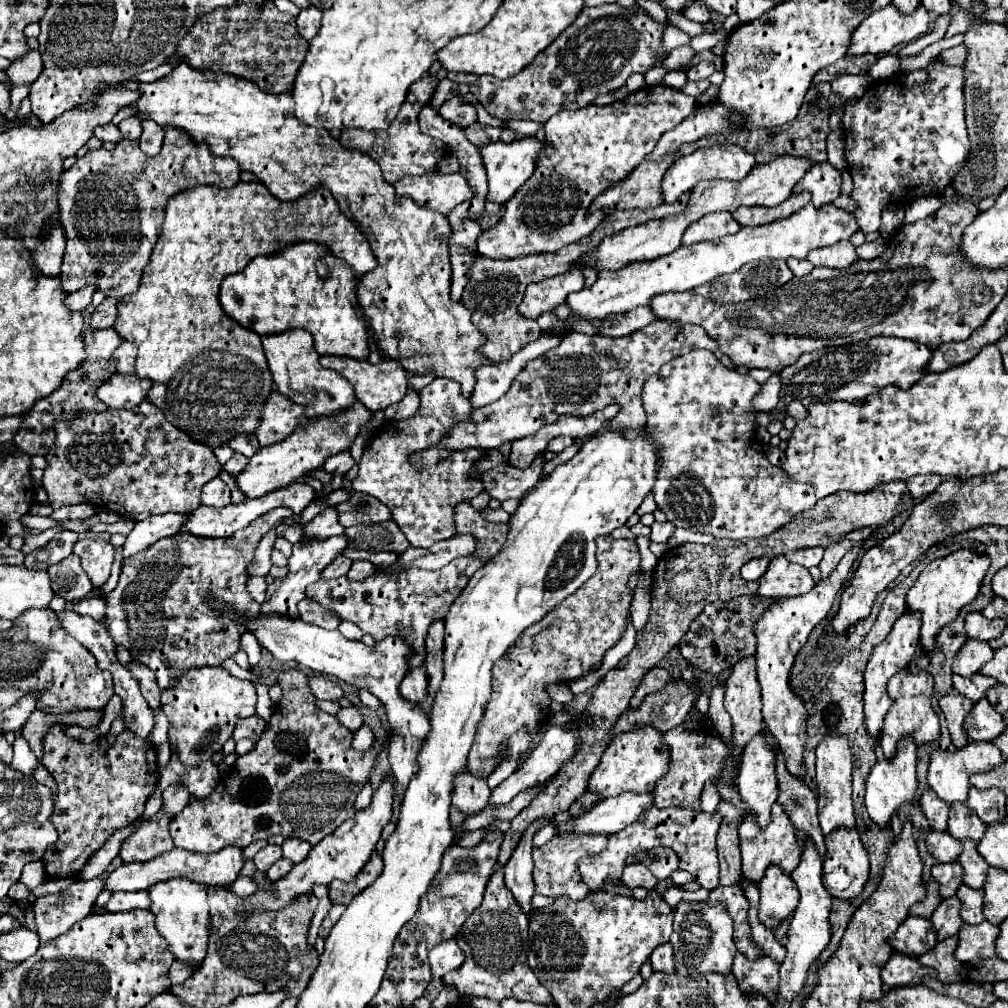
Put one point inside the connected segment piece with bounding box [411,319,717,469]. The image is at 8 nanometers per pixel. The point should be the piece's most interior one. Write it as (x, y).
(585, 373)

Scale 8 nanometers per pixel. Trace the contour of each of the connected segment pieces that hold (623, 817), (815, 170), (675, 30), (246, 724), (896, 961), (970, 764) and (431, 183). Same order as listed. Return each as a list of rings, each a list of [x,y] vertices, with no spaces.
[[[621,793],[621,797],[607,797],[599,801],[589,813],[575,817],[571,823],[557,825],[561,835],[565,833],[603,833],[613,835],[637,821],[637,817],[653,807],[653,793]]]
[[[819,163],[805,173],[805,177],[795,185],[793,193],[809,191],[813,205],[819,207],[833,203],[839,197],[839,187],[841,187],[841,173],[829,163]]]
[[[667,23],[665,27],[665,37],[661,39],[661,59],[669,57],[669,53],[675,49],[675,47],[683,47],[683,45],[689,45],[691,37],[689,35],[683,35],[683,31],[679,27],[675,27],[673,23]]]
[[[251,715],[247,719],[241,719],[233,731],[233,739],[259,739],[261,733],[267,729],[267,721],[263,721],[259,715]]]
[[[893,953],[891,961],[885,965],[881,977],[887,987],[909,987],[923,981],[925,975],[935,977],[935,971],[929,967],[923,967],[913,957],[903,957],[901,953]]]
[[[967,743],[961,749],[949,749],[949,751],[933,751],[931,753],[931,763],[929,763],[929,785],[937,793],[939,799],[945,803],[965,803],[967,801],[967,791],[971,789],[969,777],[975,773],[985,773],[989,769],[997,769],[1005,761],[1003,753],[993,745],[993,743]]]
[[[435,171],[419,177],[403,177],[393,187],[397,197],[411,197],[417,205],[443,215],[447,215],[455,205],[473,197],[473,189],[467,185],[461,173],[443,175]]]

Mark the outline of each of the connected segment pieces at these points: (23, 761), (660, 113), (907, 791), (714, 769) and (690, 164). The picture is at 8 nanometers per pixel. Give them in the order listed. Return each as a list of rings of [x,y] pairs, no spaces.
[[[17,737],[15,743],[13,743],[13,761],[11,761],[11,767],[17,769],[17,771],[21,771],[21,773],[33,775],[35,769],[37,769],[37,765],[39,765],[39,761],[33,755],[29,743],[23,737]]]
[[[655,85],[611,105],[589,105],[579,111],[555,113],[545,123],[549,147],[539,157],[535,173],[505,205],[501,221],[477,237],[477,253],[489,259],[515,259],[555,253],[587,237],[605,217],[603,211],[587,217],[591,201],[626,178],[653,151],[659,137],[677,127],[693,109],[693,97]]]
[[[905,737],[899,741],[897,747],[897,755],[893,757],[893,761],[889,759],[881,759],[873,765],[869,779],[867,779],[867,793],[865,793],[865,805],[867,805],[867,813],[869,817],[881,827],[889,827],[891,817],[905,805],[913,805],[915,799],[915,791],[917,791],[917,775],[915,775],[915,765],[917,765],[917,747],[915,743]]]
[[[683,725],[665,733],[665,743],[669,745],[669,751],[671,751],[671,765],[669,765],[669,773],[653,789],[655,805],[659,809],[683,807],[683,809],[701,811],[699,797],[701,797],[703,783],[721,777],[721,773],[725,769],[725,759],[729,755],[727,745],[721,739],[717,739],[715,735],[703,733],[701,729],[697,729],[695,733],[687,733],[687,729]]]
[[[711,145],[697,149],[695,153],[687,157],[679,157],[665,173],[661,181],[661,191],[663,191],[663,203],[675,203],[683,193],[689,193],[699,181],[709,181],[709,179],[725,179],[725,181],[741,181],[749,175],[749,171],[755,165],[755,157],[741,149],[739,145]]]

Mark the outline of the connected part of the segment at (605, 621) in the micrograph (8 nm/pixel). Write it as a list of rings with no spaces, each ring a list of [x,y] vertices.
[[[611,535],[597,537],[597,573],[573,595],[569,595],[561,605],[557,605],[553,611],[547,613],[541,621],[533,623],[517,641],[513,643],[513,649],[493,665],[493,691],[489,705],[485,705],[485,717],[481,719],[481,729],[477,729],[477,737],[473,739],[473,749],[469,751],[467,769],[471,775],[487,779],[495,771],[495,755],[501,751],[501,739],[507,735],[513,735],[517,729],[527,727],[529,731],[537,731],[549,715],[549,703],[551,697],[547,695],[549,683],[565,683],[577,677],[587,675],[591,669],[599,669],[603,663],[603,655],[609,647],[613,647],[619,637],[623,635],[627,623],[629,623],[629,607],[631,607],[631,589],[629,589],[629,575],[639,571],[641,555],[639,547],[631,539],[613,539]]]

